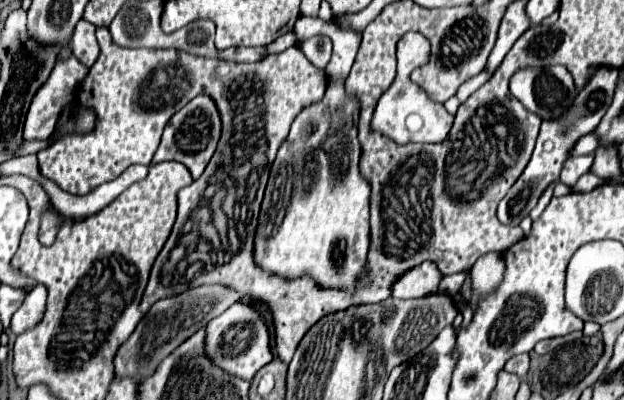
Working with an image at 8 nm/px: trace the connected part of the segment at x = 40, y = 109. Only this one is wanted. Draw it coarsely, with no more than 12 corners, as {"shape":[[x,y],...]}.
{"shape":[[75,56],[59,61],[34,96],[24,140],[48,140],[87,76]]}

